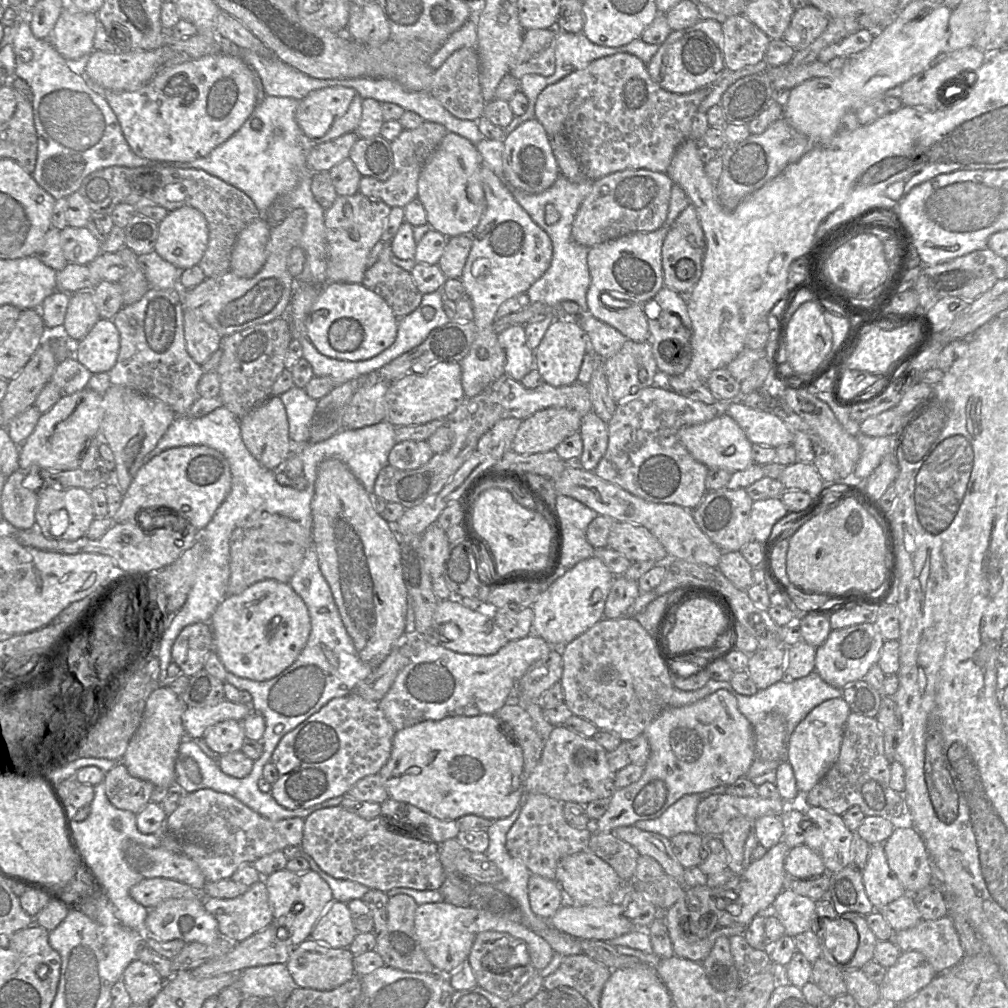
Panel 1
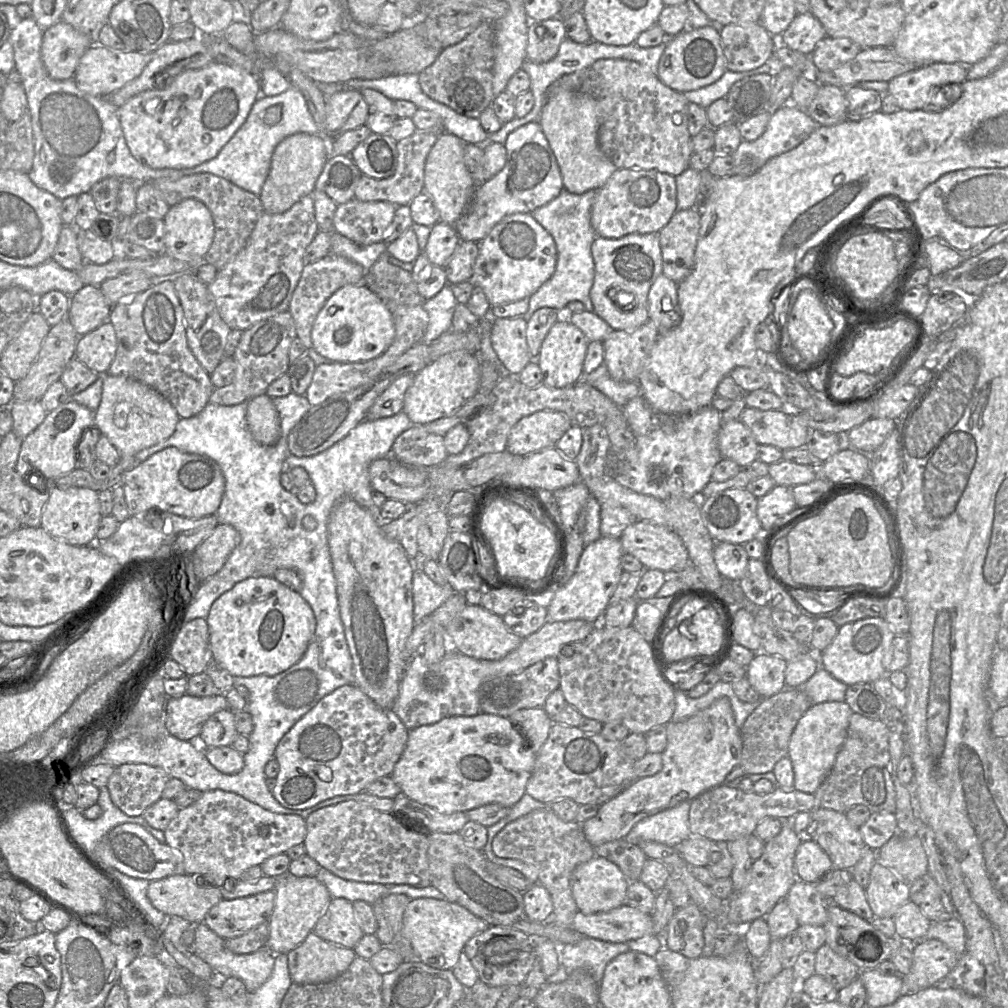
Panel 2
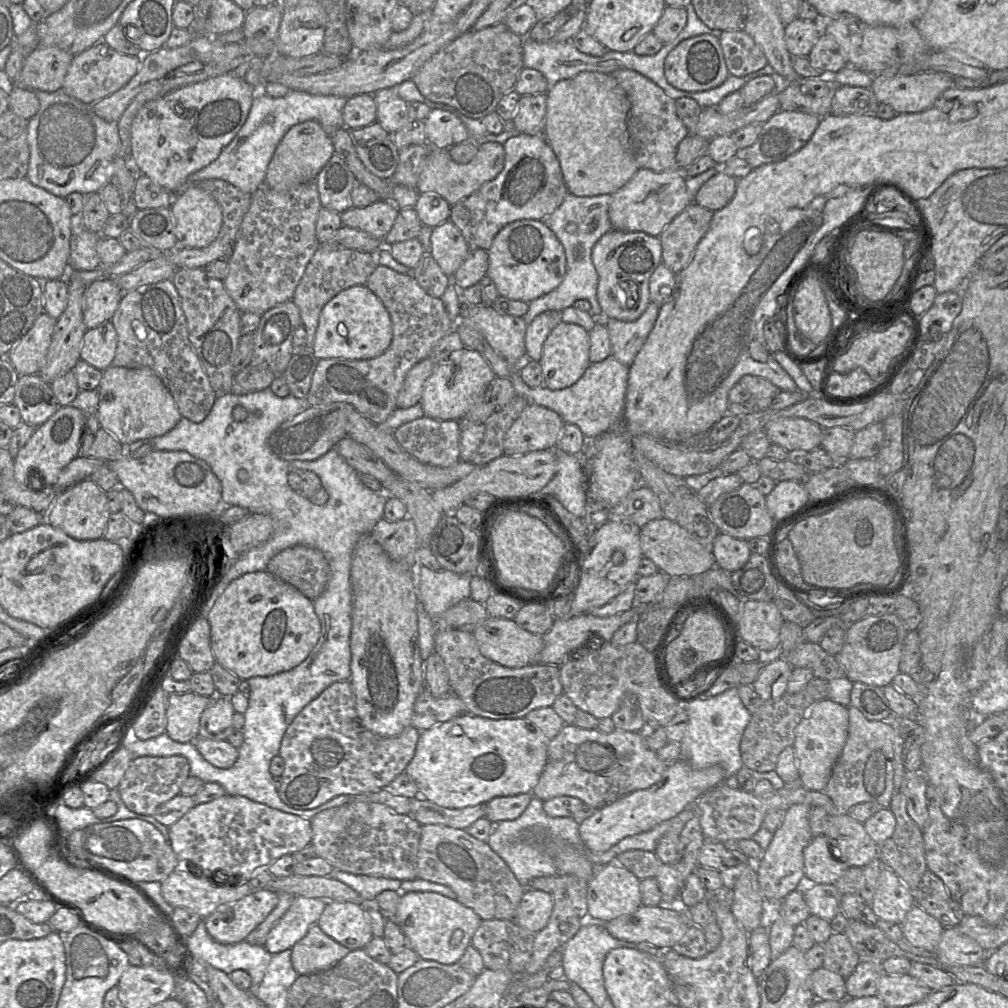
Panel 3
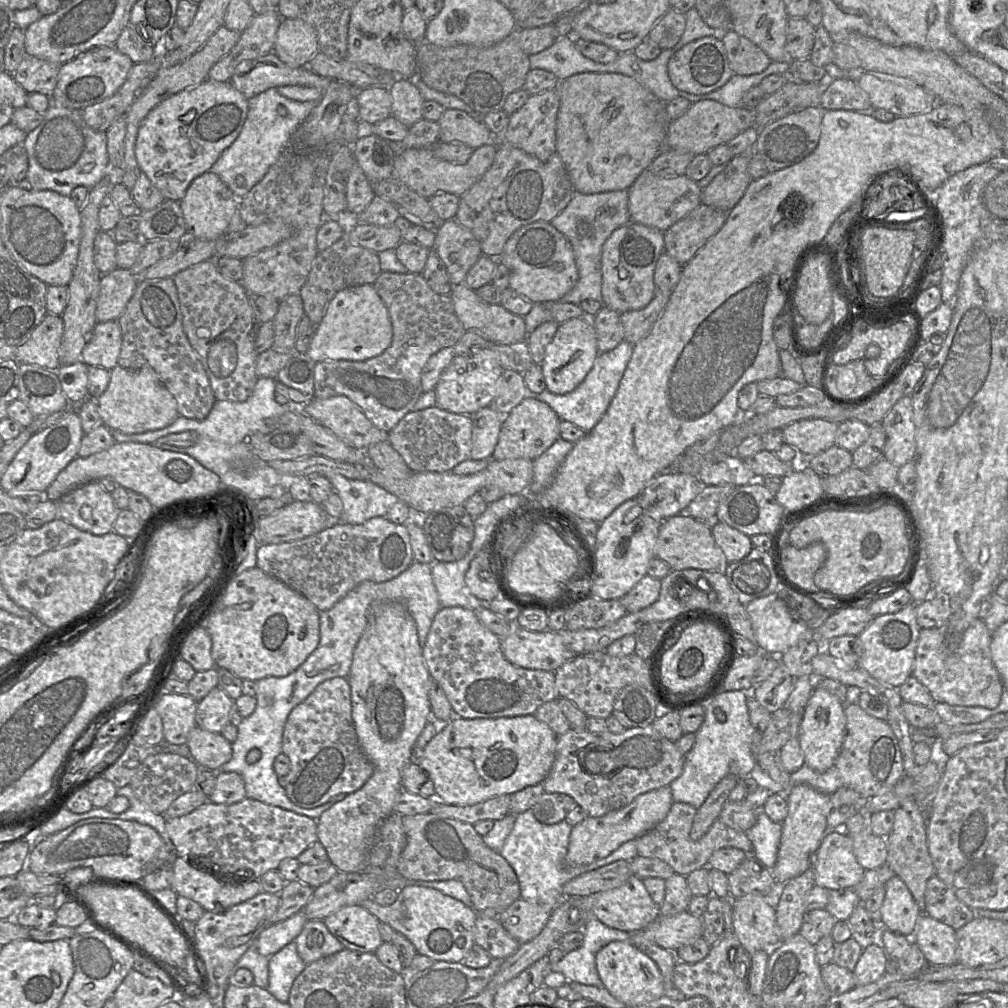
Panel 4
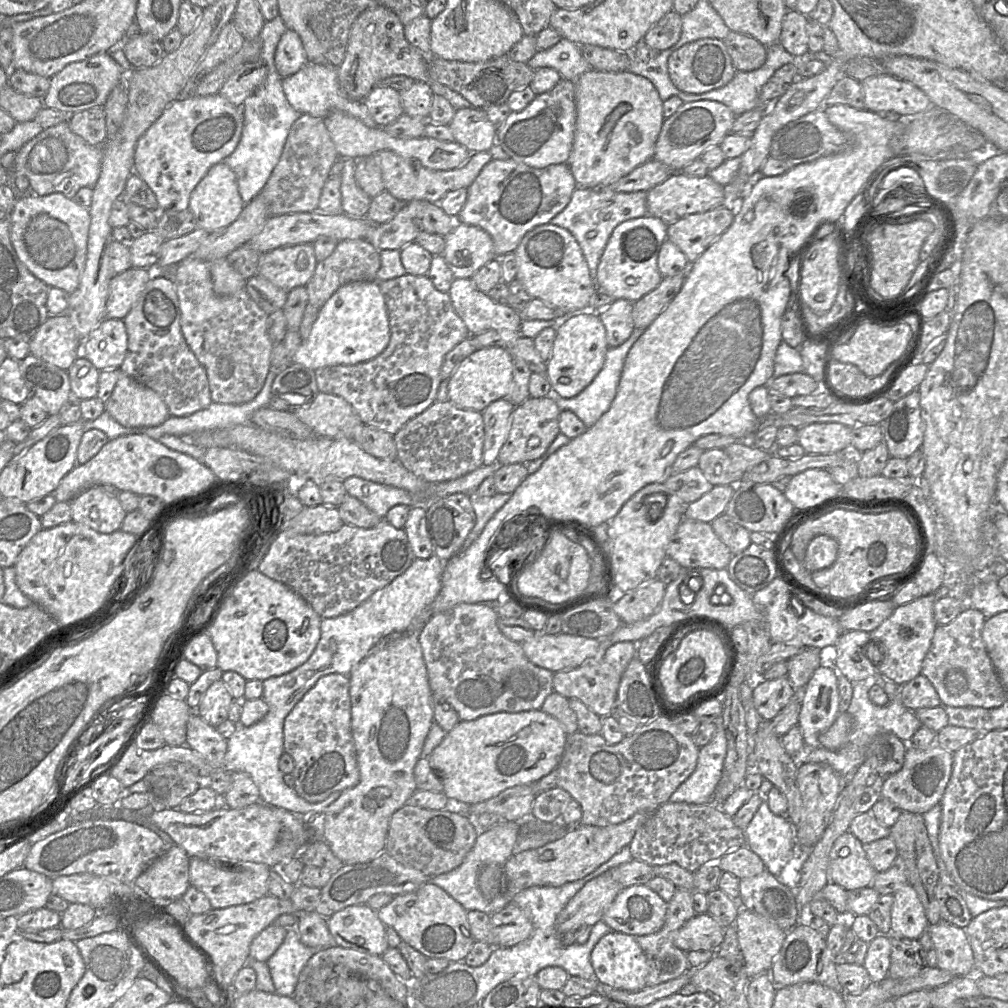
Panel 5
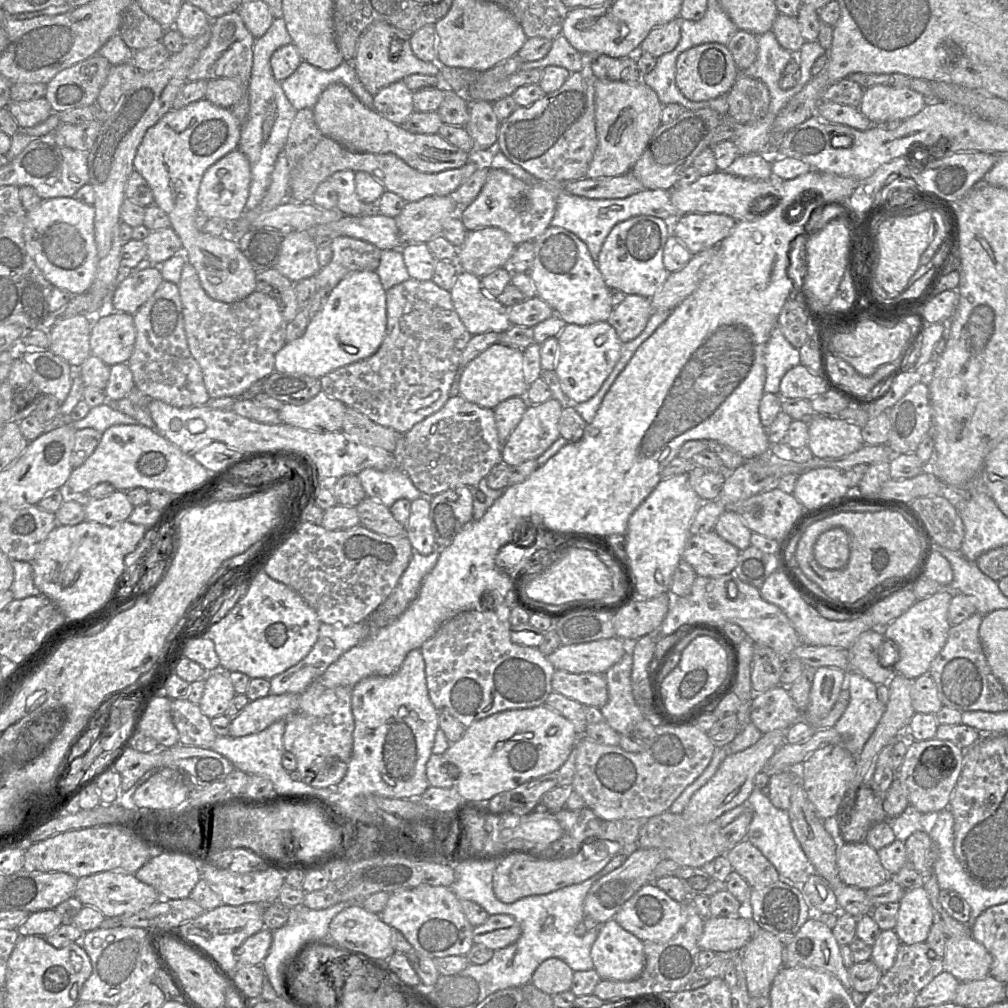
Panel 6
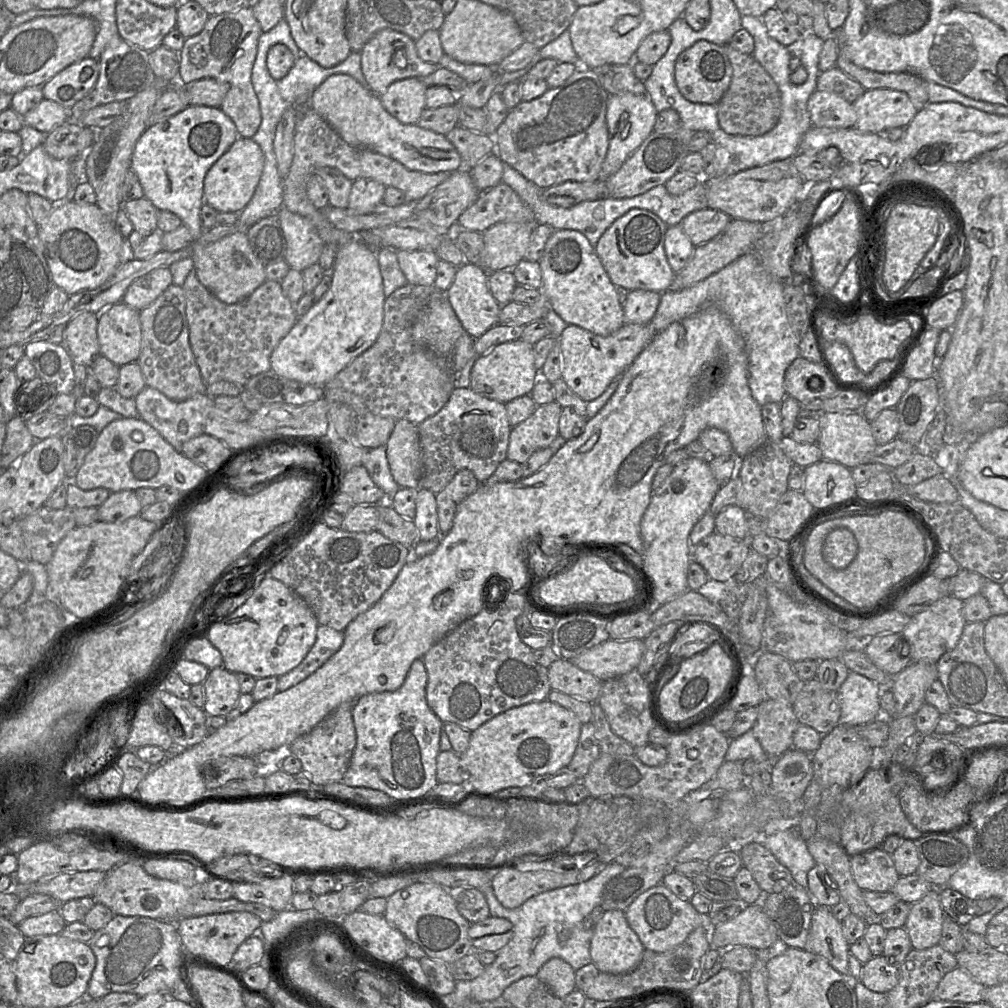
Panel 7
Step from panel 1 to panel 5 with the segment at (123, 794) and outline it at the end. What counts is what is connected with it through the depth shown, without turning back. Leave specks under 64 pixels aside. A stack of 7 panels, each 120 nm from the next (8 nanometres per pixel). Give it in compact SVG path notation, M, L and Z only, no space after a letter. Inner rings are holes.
M169 762L151 769L143 778L151 791L167 808L177 808L184 798L202 784L198 769L184 762Z

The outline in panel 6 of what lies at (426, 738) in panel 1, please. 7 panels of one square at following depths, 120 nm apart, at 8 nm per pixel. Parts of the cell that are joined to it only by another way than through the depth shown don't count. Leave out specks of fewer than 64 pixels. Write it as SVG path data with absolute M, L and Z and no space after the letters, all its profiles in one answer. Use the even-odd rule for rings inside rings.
M543 704L532 708L504 710L472 722L461 739L451 743L442 755L444 761L459 769L453 786L458 793L468 801L488 801L494 795L510 791L529 779L557 771L567 760L578 738L571 721Z

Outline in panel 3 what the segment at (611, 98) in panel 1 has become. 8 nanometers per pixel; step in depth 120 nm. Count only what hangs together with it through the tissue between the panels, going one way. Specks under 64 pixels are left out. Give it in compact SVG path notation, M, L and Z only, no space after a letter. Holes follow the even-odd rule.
M621 69L611 75L624 89L630 103L627 133L639 169L647 168L656 172L680 169L676 161L677 147L689 131L676 113L675 100L653 81L634 70Z

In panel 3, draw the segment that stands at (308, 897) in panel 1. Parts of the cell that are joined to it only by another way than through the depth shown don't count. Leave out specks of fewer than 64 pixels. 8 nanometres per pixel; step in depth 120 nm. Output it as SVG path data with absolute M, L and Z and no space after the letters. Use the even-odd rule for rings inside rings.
M295 897L283 917L270 930L263 947L271 954L291 949L312 925L317 924L327 902L321 898Z

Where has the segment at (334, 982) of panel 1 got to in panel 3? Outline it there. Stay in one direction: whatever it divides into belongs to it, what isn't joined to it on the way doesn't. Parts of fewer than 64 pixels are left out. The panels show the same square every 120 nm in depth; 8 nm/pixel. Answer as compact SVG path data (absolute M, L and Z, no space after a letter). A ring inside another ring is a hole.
M317 924L312 925L291 950L292 966L299 975L328 970L350 952L326 935Z

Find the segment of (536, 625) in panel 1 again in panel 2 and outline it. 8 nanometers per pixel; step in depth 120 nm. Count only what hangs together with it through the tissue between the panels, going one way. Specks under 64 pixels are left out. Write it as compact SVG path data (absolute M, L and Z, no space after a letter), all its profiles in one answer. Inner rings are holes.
M600 537L587 545L581 555L572 577L555 589L555 594L547 608L547 622L586 620L600 622L615 592L623 573L621 557L623 546L620 539Z

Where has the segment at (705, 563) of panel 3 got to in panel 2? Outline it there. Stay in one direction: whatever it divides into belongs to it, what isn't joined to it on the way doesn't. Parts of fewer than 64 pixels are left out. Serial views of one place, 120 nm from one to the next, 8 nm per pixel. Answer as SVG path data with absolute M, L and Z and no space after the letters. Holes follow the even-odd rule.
M636 521L620 537L624 553L634 555L647 569L675 574L691 564L681 537L670 528L649 521Z

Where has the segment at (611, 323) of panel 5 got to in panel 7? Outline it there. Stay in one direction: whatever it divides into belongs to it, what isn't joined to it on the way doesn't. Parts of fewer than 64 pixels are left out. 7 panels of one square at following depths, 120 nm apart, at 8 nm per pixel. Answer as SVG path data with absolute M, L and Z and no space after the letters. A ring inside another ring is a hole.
M635 289L628 293L623 304L625 323L648 324L654 317L661 293L656 291Z

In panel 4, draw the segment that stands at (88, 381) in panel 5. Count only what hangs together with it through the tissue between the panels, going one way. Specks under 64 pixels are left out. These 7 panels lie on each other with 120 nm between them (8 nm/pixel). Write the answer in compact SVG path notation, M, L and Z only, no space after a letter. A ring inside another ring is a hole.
M83 361L60 365L56 370L64 395L69 402L88 398L88 366Z

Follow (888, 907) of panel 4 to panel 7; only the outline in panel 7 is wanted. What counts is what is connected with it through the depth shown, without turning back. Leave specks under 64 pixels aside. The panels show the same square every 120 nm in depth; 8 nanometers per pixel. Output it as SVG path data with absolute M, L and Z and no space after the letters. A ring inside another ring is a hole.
M933 889L921 900L910 905L908 918L904 925L912 948L924 950L939 943L942 934L944 911L939 890Z

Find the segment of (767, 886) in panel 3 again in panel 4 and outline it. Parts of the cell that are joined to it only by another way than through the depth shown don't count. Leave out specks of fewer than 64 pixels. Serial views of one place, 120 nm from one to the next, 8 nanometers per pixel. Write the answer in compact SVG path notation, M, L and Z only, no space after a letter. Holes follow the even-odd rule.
M799 784L790 788L787 803L788 811L786 818L782 822L778 857L775 866L771 870L775 880L783 884L801 875L811 867L813 854L827 833L829 795L809 785Z

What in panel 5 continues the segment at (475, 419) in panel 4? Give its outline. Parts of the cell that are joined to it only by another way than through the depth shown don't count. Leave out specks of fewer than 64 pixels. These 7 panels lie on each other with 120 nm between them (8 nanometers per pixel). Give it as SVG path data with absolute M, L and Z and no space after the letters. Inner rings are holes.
M502 398L492 402L483 410L483 465L491 465L497 462L499 451L508 436L511 415L515 407L507 398Z

